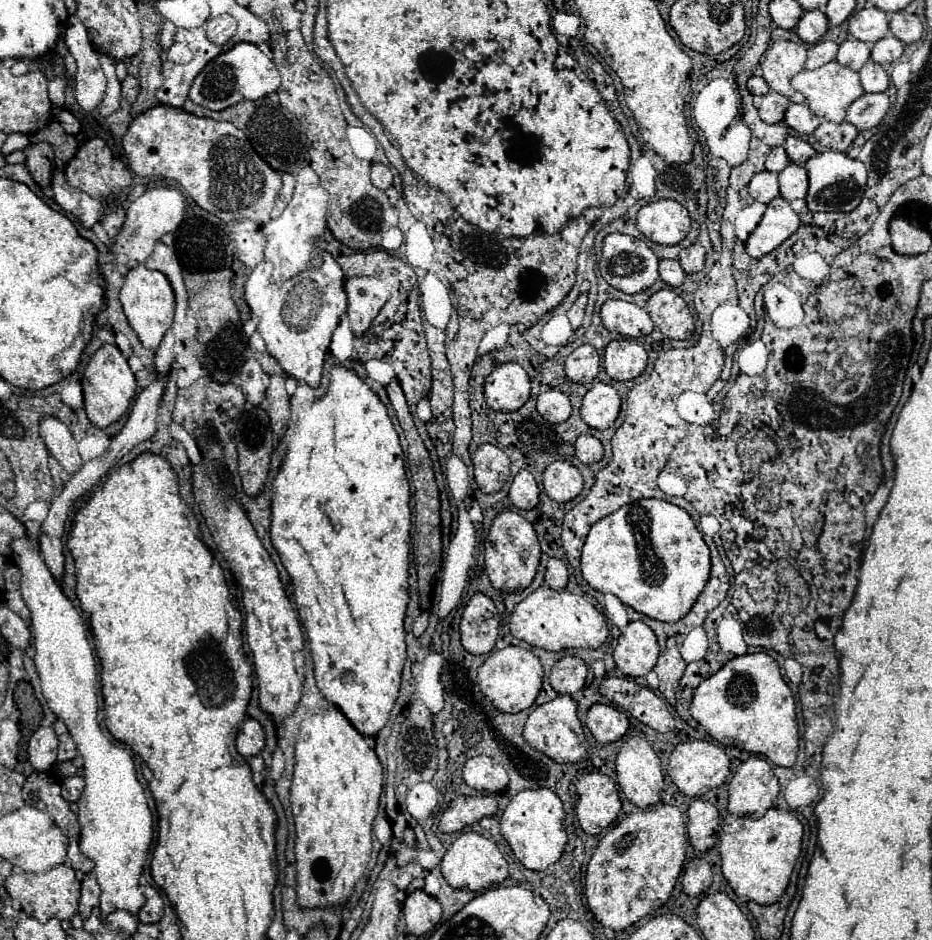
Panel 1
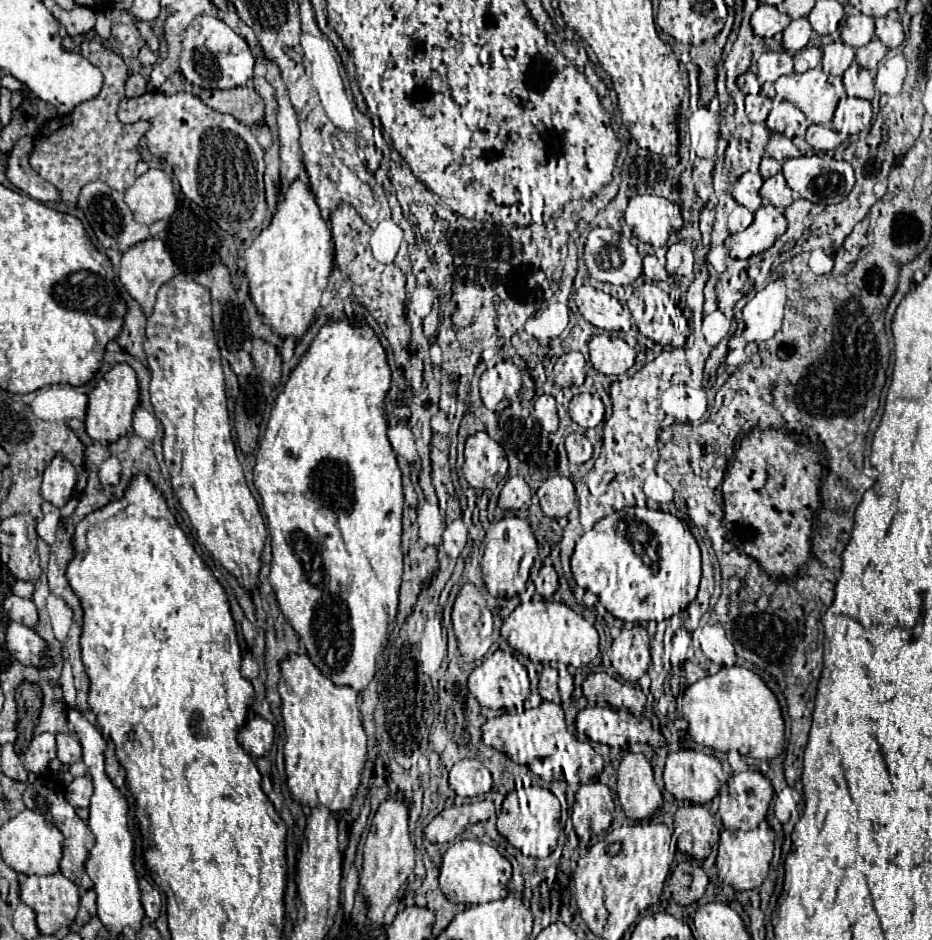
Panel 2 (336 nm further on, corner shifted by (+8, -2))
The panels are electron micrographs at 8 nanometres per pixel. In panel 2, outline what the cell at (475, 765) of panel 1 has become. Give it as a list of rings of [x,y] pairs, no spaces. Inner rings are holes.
[[[461,760],[449,770],[449,784],[459,796],[483,796],[493,788],[491,772],[479,760]]]

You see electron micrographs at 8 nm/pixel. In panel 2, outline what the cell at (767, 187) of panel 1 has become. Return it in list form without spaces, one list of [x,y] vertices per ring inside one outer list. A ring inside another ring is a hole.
[[[745,172],[735,184],[733,184],[733,198],[743,204],[745,208],[749,208],[751,212],[755,212],[757,208],[761,208],[761,194],[759,194],[759,188],[763,184],[763,178],[761,174],[757,172]]]

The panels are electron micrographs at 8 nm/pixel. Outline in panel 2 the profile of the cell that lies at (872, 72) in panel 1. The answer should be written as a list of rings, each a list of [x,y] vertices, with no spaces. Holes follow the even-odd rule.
[[[853,62],[853,64],[847,68],[847,72],[843,74],[843,84],[845,84],[847,96],[873,100],[873,94],[875,94],[873,76],[871,76],[869,70],[861,68],[857,62]]]

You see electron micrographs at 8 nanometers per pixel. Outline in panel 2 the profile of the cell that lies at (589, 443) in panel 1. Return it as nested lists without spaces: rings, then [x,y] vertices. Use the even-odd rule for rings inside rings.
[[[573,432],[573,434],[569,434],[565,438],[565,449],[569,454],[569,462],[577,464],[577,466],[587,462],[591,458],[591,454],[593,454],[591,442],[581,432]]]

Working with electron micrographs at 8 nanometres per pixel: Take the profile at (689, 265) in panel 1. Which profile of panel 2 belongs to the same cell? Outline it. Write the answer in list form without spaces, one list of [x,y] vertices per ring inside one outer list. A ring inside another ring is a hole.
[[[683,242],[669,246],[669,250],[667,250],[667,272],[679,274],[679,276],[693,274],[693,248],[689,248]]]

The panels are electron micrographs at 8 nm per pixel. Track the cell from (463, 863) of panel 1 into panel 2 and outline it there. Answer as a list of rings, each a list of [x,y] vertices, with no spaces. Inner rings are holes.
[[[461,840],[451,844],[443,856],[439,888],[451,902],[461,904],[491,902],[503,896],[509,878],[511,878],[511,864],[493,846],[483,844],[479,840]]]

